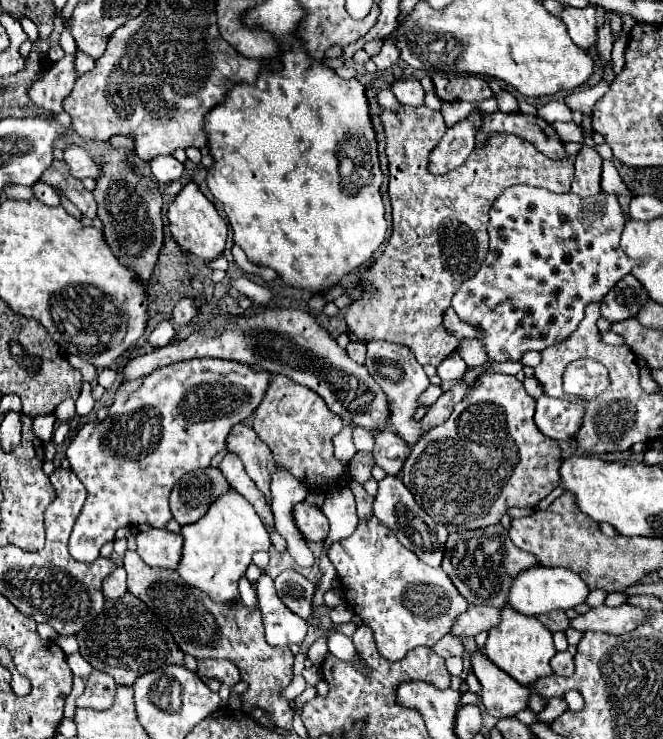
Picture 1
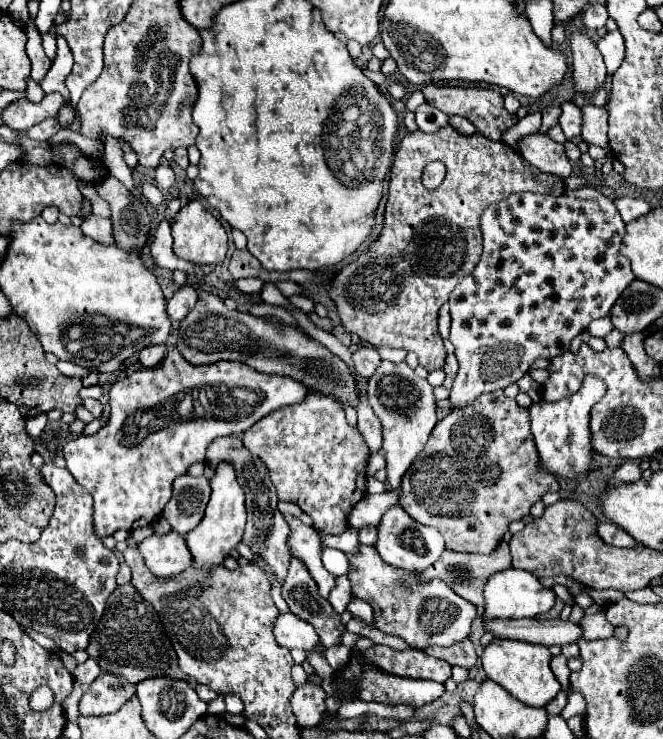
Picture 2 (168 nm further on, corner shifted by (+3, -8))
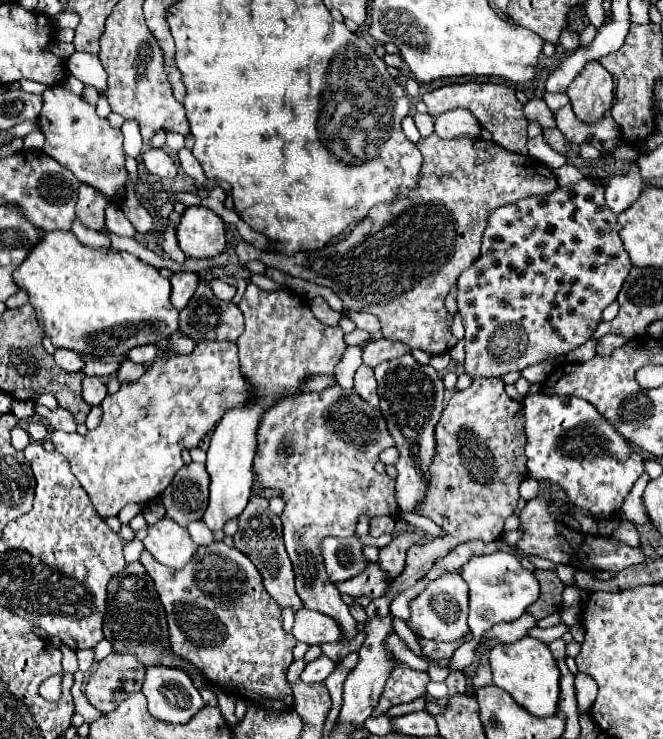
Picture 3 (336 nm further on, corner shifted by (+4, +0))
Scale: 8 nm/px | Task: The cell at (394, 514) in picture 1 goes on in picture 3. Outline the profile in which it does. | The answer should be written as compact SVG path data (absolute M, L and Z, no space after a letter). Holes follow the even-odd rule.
M417 529L413 531L399 531L393 541L385 547L379 549L379 567L385 569L389 575L399 575L405 567L405 555L409 551L409 547L413 545L425 545L425 537L423 533L419 533Z

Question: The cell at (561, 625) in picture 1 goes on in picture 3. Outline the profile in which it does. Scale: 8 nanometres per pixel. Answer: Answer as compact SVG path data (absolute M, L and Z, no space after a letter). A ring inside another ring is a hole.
M535 569L535 579L541 585L541 595L539 595L539 599L533 605L529 605L527 613L533 615L535 619L545 619L551 613L555 613L555 611L561 609L565 585L559 581L559 577L555 575L555 571Z

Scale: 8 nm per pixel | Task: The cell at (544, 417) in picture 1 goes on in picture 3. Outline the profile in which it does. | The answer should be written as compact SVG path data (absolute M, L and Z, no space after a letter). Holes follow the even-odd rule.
M535 393L535 395L525 397L523 409L525 407L527 407L525 411L525 431L527 431L525 455L527 455L529 477L539 479L539 481L551 481L563 487L573 505L589 509L595 515L619 513L623 499L629 495L633 483L643 473L643 457L629 447L629 443L597 413L597 409L591 403L579 397Z

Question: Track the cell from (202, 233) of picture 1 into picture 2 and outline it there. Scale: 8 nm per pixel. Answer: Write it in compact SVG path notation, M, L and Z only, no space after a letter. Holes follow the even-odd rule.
M190 201L186 207L178 211L172 223L172 237L174 237L174 253L190 263L196 265L216 265L222 263L228 249L228 235L222 223L208 213L200 201Z

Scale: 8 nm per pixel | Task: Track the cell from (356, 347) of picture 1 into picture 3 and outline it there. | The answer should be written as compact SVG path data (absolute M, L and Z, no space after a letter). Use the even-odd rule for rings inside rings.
M387 339L369 341L363 347L363 363L369 367L377 367L385 359L393 359L393 357L399 357L403 353L407 353L407 345L403 345L403 343L387 341Z

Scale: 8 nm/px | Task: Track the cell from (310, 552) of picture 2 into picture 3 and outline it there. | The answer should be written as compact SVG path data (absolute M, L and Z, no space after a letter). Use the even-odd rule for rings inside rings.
M357 535L347 537L347 539L325 537L321 545L321 553L323 553L325 569L331 583L347 581L355 573L367 567L365 557L363 557L363 545L359 543Z

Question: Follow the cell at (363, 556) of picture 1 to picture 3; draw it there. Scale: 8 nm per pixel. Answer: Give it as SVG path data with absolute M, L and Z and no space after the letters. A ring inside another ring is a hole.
M443 575L435 581L431 581L411 603L411 617L407 621L407 627L417 637L423 639L435 639L435 641L457 641L469 633L467 625L467 611L469 611L469 601L467 601L467 583L463 581L461 575Z

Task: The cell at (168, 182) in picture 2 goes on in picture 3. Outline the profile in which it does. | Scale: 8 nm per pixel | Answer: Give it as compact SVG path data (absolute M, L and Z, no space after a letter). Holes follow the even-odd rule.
M147 149L143 153L143 163L149 173L161 179L171 179L177 175L177 167L165 149Z

